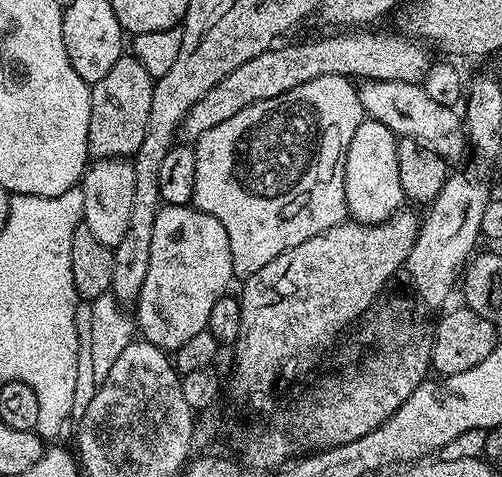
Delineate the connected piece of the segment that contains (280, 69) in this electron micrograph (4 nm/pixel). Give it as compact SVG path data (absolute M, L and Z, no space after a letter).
M341 30L336 33L338 36L305 40L302 44L282 43L280 46L269 48L263 54L255 54L251 62L243 62L243 66L231 70L231 74L227 74L223 82L215 82L215 86L207 90L207 94L199 98L195 106L191 106L191 110L177 129L177 140L196 142L203 134L207 134L207 130L211 130L211 126L227 122L227 118L239 114L239 110L255 102L287 94L287 90L293 90L303 82L311 82L311 78L361 76L362 81L398 80L412 84L424 81L431 67L430 49L424 43L396 31L373 31L377 30Z

